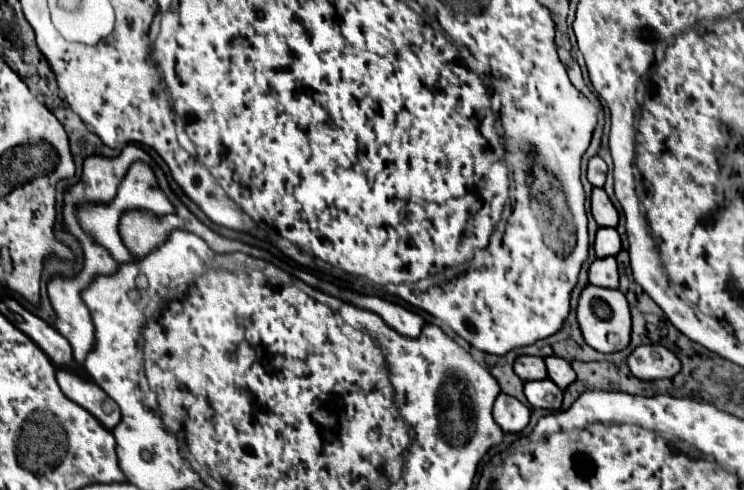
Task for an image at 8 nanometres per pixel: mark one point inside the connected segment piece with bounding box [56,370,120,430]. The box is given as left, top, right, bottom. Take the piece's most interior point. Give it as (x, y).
(89, 395)

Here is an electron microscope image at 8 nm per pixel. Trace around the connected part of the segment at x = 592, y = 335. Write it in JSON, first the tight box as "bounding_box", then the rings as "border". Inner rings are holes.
{"bounding_box":[578,286,632,354],"border":[[[586,286],[578,308],[578,324],[582,330],[582,336],[588,346],[602,354],[612,354],[620,352],[630,344],[630,332],[632,332],[632,322],[630,322],[630,306],[626,296],[620,290],[610,290],[610,288],[600,288],[600,286]]]}

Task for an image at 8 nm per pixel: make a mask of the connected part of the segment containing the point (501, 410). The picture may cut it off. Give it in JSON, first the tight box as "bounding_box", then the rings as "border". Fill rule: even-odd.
{"bounding_box":[494,394,530,432],"border":[[[498,394],[494,402],[494,422],[504,432],[520,432],[530,420],[530,410],[520,400],[506,394]]]}

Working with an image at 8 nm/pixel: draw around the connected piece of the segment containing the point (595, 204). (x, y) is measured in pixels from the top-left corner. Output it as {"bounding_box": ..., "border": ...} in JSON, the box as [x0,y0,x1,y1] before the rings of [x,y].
{"bounding_box":[592,188,618,228],"border":[[[594,188],[592,192],[592,216],[598,222],[598,226],[616,228],[618,224],[618,212],[602,188]]]}

